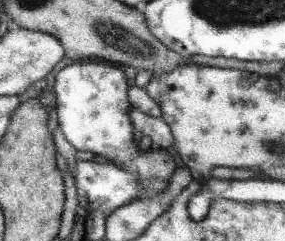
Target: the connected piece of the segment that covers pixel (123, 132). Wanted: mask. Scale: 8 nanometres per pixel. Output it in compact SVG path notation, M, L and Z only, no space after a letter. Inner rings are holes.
M80 61L67 65L60 69L54 76L53 91L56 95L55 111L57 115L58 127L63 133L63 137L69 145L76 151L90 151L97 156L109 157L113 159L111 164L122 167L138 175L142 193L135 197L144 198L145 196L154 196L165 187L166 181L171 177L175 169L175 162L171 156L162 148L152 148L148 153L139 154L138 143L132 140L131 122L127 117L127 80L125 73L113 66L103 64L81 64Z

